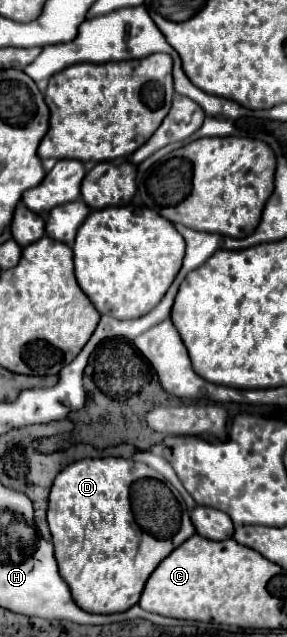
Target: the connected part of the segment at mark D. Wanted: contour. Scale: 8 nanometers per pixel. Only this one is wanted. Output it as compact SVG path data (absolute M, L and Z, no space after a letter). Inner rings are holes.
M104 457L70 463L54 479L48 505L54 555L76 605L88 613L122 613L134 607L152 571L190 537L178 533L172 539L156 539L136 525L130 507L130 485L146 477L162 479L144 463Z

